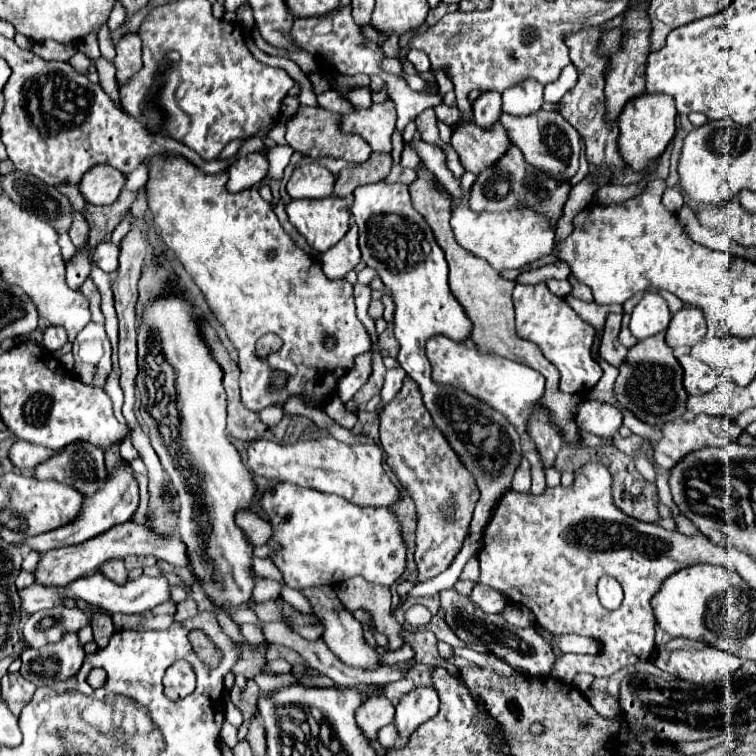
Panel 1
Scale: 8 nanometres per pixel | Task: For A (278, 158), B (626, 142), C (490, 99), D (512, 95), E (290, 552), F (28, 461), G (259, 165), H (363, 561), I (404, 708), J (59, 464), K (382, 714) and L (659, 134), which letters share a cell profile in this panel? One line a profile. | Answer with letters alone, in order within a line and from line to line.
A
B L
C
D
E H
F
G
I
J
K

